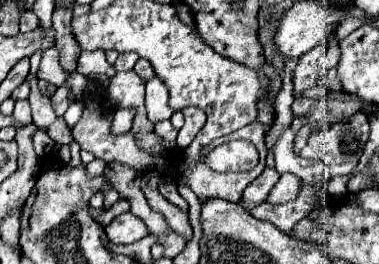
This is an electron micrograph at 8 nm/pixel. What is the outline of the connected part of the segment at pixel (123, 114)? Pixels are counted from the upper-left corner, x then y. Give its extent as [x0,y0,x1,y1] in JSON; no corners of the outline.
[112,111,132,135]

